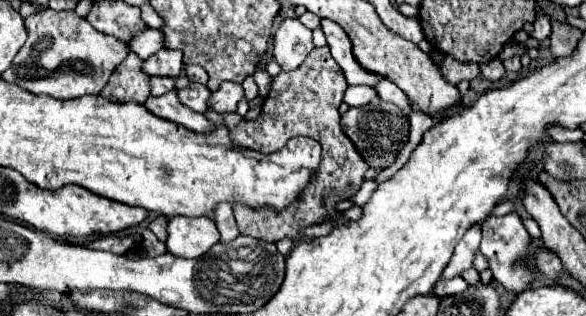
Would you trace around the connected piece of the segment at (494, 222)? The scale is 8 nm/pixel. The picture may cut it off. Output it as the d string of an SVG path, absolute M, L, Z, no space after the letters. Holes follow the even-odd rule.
M508 213L504 217L490 215L490 219L486 219L480 227L482 227L480 253L486 257L494 279L498 283L502 283L512 293L520 293L522 289L526 289L530 285L530 281L532 281L532 275L526 271L526 265L524 265L524 257L528 253L526 247L530 243L530 235L524 229L518 213ZM518 259L520 259L520 263L516 263Z

